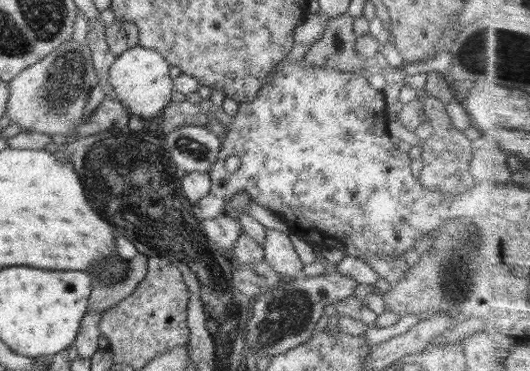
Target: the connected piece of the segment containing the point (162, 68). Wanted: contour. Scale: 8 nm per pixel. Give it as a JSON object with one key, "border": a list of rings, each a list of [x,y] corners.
{"border":[[[136,45],[116,57],[114,63],[110,65],[108,80],[114,86],[116,94],[120,96],[122,105],[128,106],[131,115],[152,119],[171,101],[174,84],[170,76],[170,67],[168,60],[154,49]]]}

